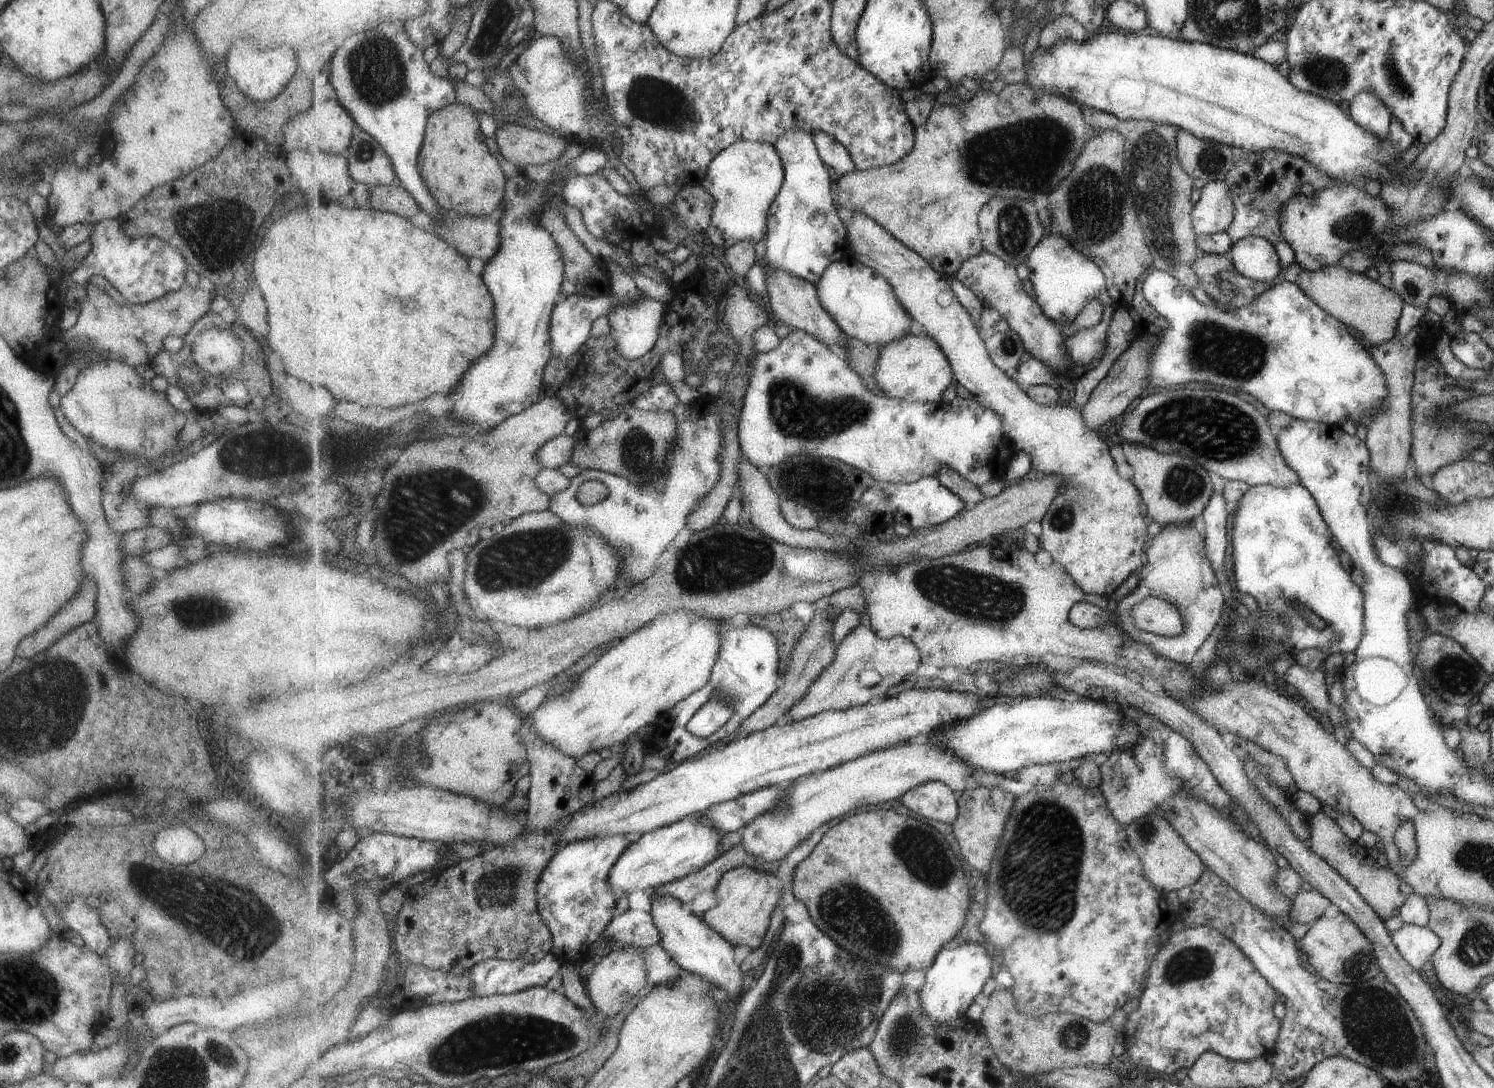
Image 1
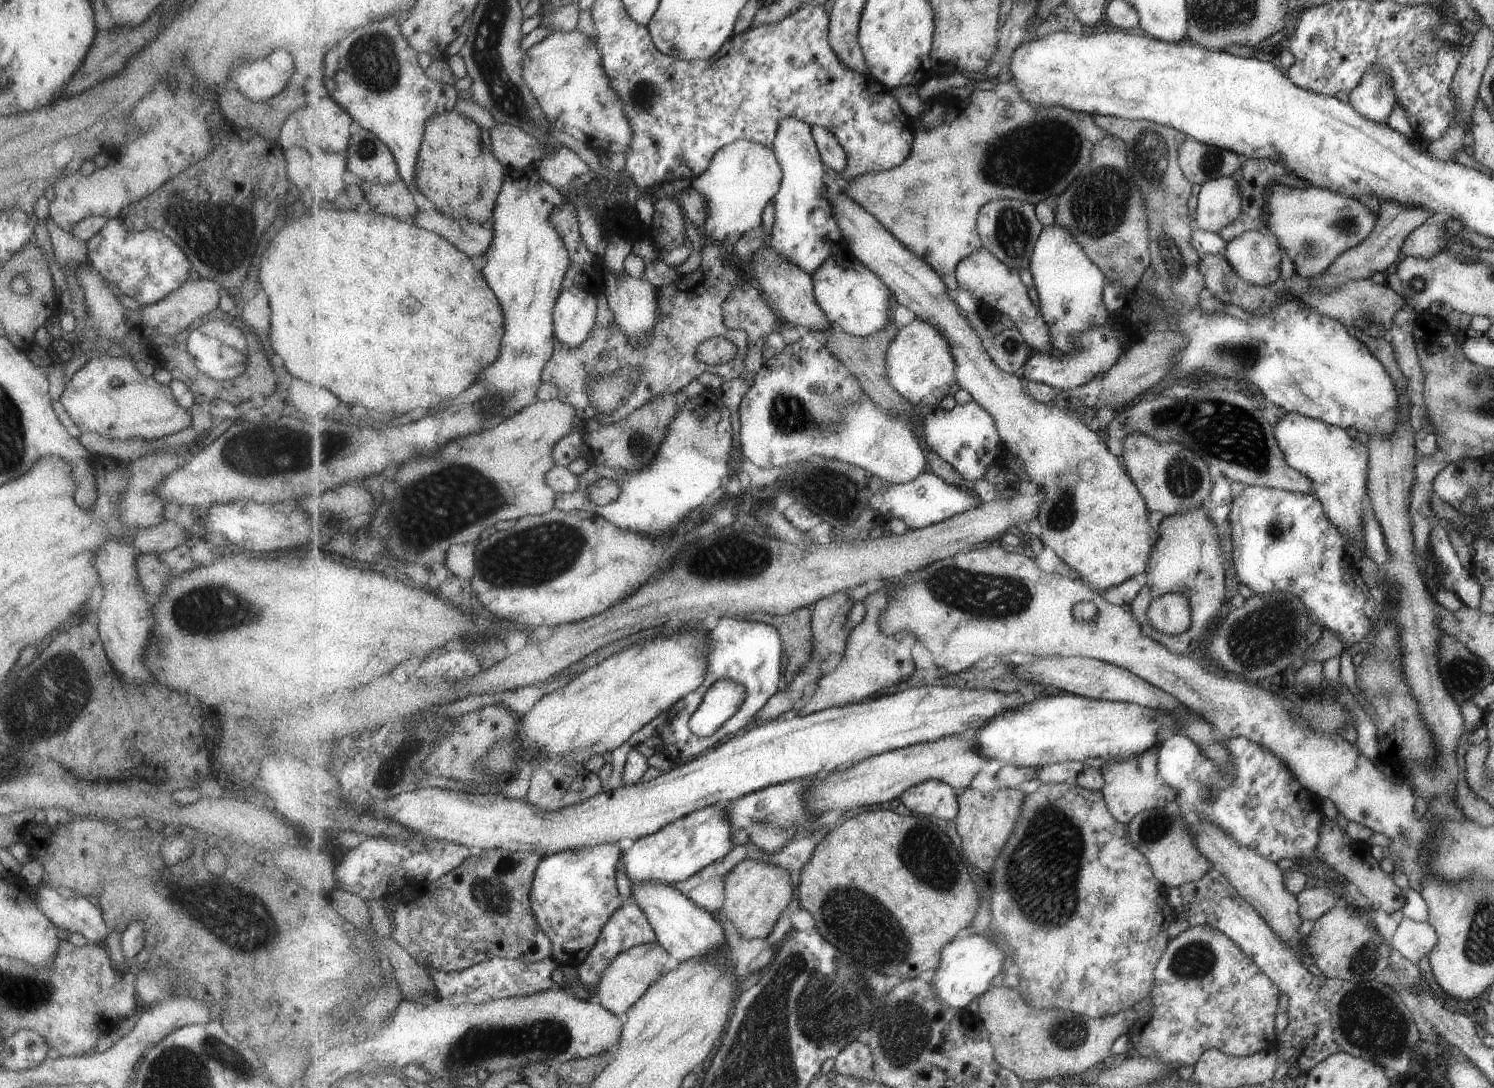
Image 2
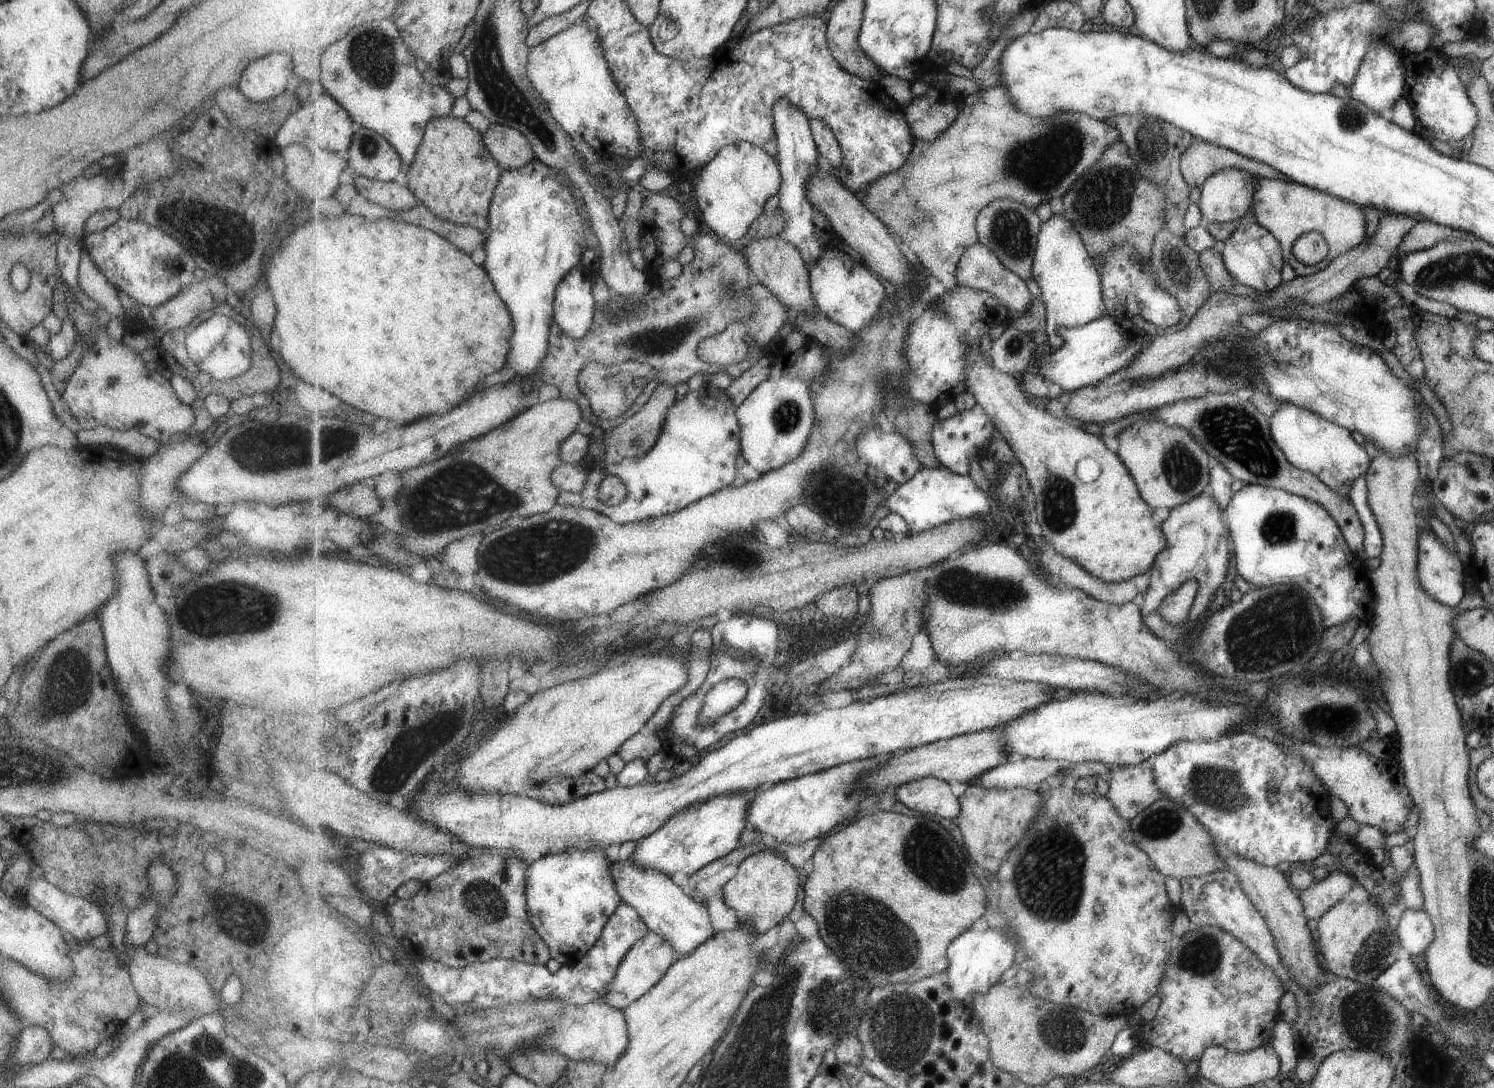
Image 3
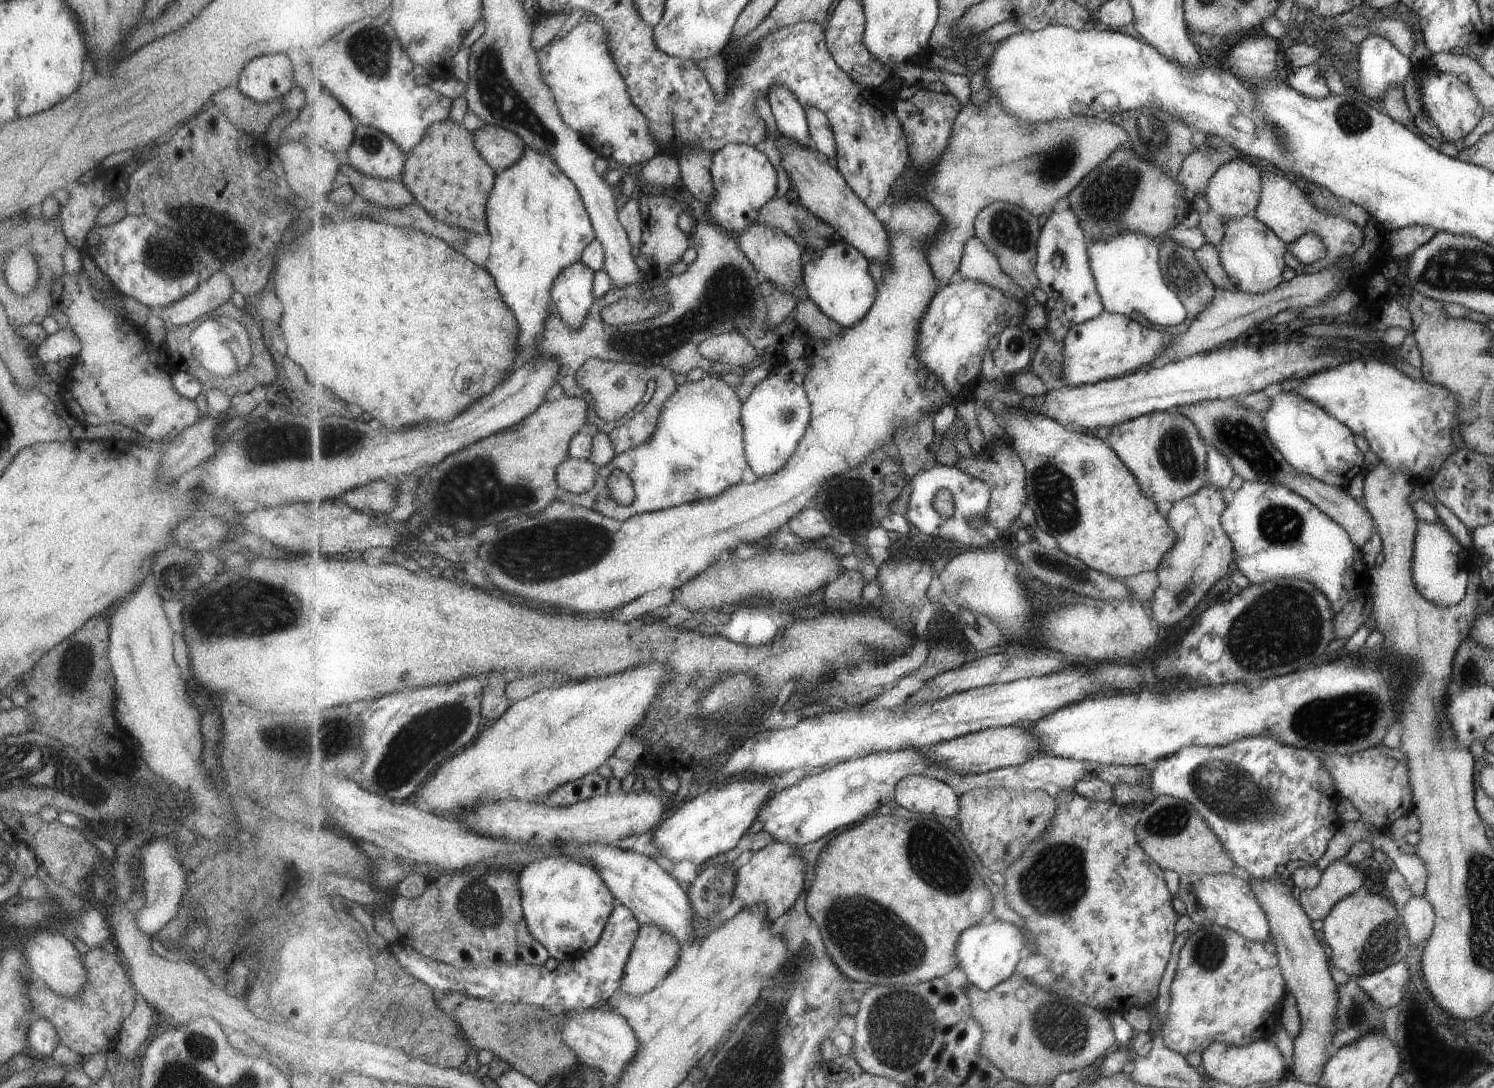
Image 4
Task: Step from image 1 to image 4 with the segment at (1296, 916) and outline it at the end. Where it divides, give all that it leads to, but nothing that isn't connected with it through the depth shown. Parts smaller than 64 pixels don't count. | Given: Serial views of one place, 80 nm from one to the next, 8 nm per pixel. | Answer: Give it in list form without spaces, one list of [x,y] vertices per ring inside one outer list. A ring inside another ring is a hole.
[[[1335,860],[1322,872],[1318,886],[1304,889],[1296,894],[1299,905],[1312,920],[1323,920],[1327,912],[1341,898],[1357,891],[1364,884],[1365,869]]]

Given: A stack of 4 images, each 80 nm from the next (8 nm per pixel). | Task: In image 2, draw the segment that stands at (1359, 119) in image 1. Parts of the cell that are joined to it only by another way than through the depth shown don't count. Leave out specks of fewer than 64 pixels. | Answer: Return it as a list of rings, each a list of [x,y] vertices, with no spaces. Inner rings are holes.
[[[1369,70],[1348,93],[1351,107],[1366,120],[1383,124],[1395,105],[1391,84],[1379,70]]]

